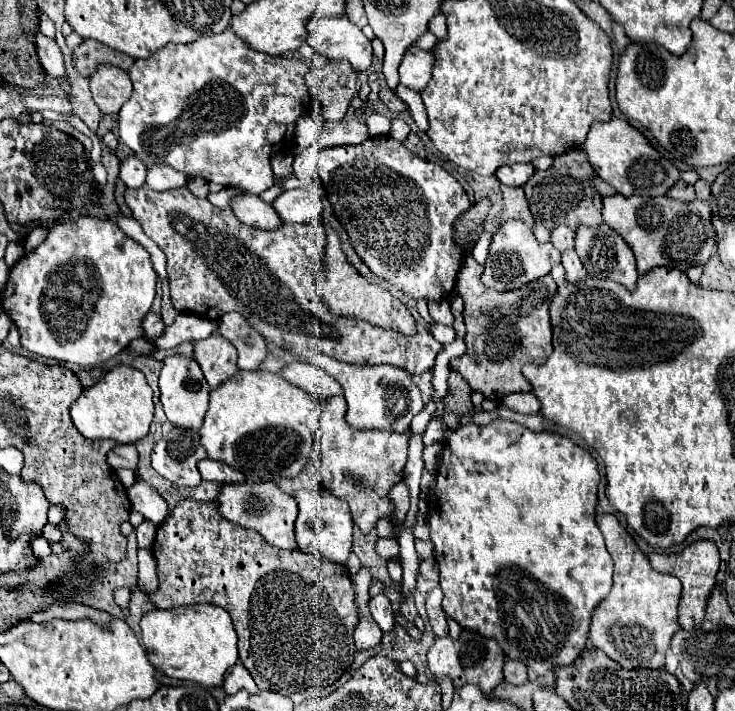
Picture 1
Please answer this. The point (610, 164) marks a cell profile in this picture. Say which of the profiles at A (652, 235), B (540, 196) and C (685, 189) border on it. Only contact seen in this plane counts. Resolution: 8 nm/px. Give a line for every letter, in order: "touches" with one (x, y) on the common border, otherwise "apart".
A: touches (641, 195)
B: touches (589, 161)
C: touches (673, 186)

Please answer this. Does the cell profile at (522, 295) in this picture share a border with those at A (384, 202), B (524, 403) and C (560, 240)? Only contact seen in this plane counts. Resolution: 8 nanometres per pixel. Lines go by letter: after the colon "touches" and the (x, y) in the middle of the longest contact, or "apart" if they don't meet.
A: touches (458, 272)
B: touches (514, 392)
C: apart

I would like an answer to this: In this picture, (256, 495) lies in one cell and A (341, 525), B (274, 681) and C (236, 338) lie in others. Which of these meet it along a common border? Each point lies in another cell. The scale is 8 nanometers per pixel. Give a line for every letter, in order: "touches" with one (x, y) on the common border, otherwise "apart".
A: touches (295, 521)
B: touches (252, 529)
C: apart

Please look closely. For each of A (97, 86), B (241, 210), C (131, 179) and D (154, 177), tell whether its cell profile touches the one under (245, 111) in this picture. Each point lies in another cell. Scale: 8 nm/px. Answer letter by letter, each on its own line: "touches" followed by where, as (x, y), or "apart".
A: touches (130, 94)
B: touches (253, 194)
C: touches (140, 160)
D: touches (171, 167)

